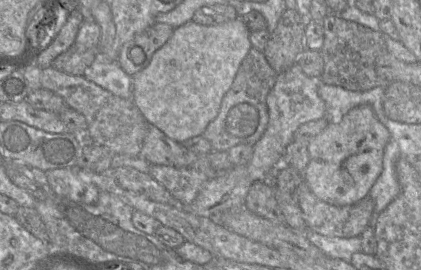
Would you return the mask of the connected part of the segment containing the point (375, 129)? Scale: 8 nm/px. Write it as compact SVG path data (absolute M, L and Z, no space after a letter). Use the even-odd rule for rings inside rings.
M370 105L352 109L340 121L330 122L327 128L308 141L309 163L302 173L303 181L320 200L337 206L353 205L369 196L383 169L384 149L390 140L388 129L377 118Z

